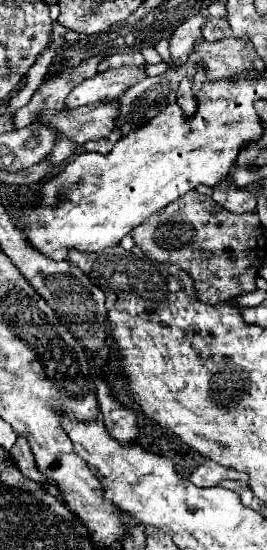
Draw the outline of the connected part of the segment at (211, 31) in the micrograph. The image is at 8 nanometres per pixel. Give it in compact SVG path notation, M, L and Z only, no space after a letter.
M208 16L208 24L204 26L202 36L204 36L204 40L208 40L208 42L216 42L216 40L222 40L222 38L230 38L230 36L234 36L234 34L232 34L232 28L226 20Z

